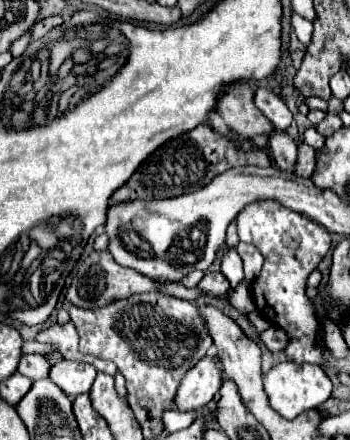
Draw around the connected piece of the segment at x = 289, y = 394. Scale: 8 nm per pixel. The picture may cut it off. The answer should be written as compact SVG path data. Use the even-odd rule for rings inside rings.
M281 362L281 364L273 366L263 376L263 388L269 396L271 408L287 420L293 420L307 410L319 408L331 396L331 380L319 366L309 366L309 364L295 366L295 362Z

